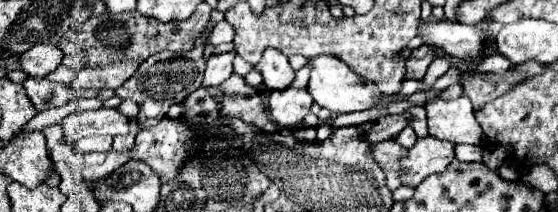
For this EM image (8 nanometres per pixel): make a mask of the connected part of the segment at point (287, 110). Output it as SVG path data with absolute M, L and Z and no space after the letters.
M309 65L301 67L293 83L283 91L269 93L269 115L281 127L301 125L305 115L313 105L313 97L307 91L309 83Z

